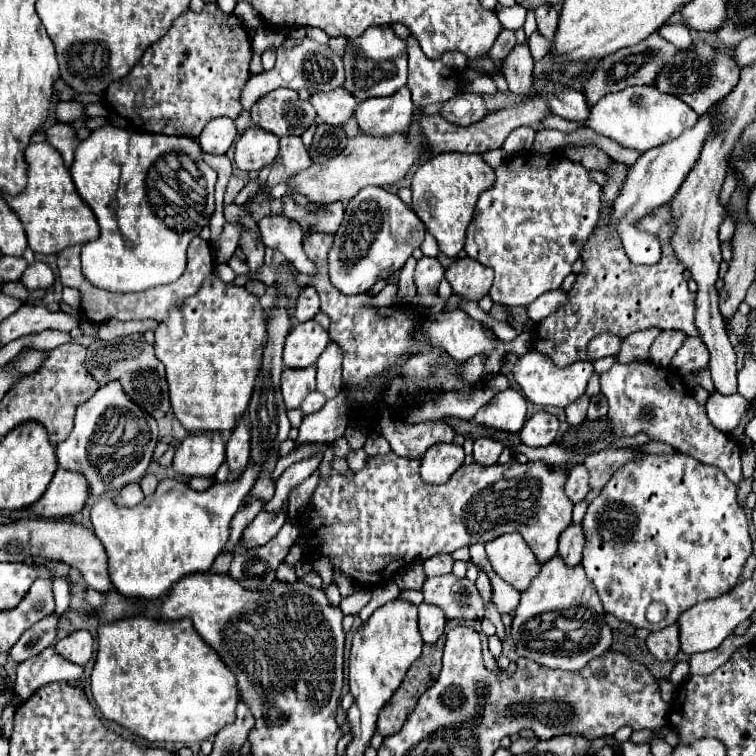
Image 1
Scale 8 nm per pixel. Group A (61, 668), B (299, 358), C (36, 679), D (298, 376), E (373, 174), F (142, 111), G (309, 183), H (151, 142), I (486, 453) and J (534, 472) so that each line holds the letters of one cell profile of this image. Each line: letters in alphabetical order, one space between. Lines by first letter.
A C
B
D
E G
F
H
I
J

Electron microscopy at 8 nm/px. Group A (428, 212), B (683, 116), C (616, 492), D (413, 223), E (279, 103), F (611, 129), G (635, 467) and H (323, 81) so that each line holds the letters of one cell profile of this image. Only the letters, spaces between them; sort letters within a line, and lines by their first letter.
A
B F
C G
D
E
H

